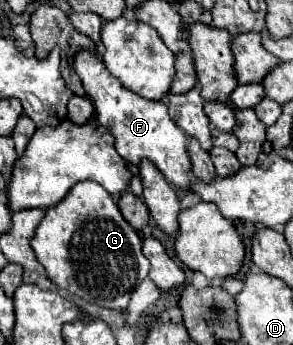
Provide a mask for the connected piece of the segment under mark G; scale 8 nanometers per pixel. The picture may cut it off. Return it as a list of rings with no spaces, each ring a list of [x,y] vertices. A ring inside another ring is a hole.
[[[95,181],[75,183],[71,187],[71,191],[63,197],[63,201],[45,209],[45,217],[35,229],[31,247],[33,247],[39,263],[45,267],[49,279],[55,285],[67,289],[71,295],[75,295],[87,303],[95,303],[99,307],[125,309],[133,291],[149,273],[149,261],[141,253],[141,237],[123,219],[113,197],[103,187],[99,187],[99,183],[95,183]]]

